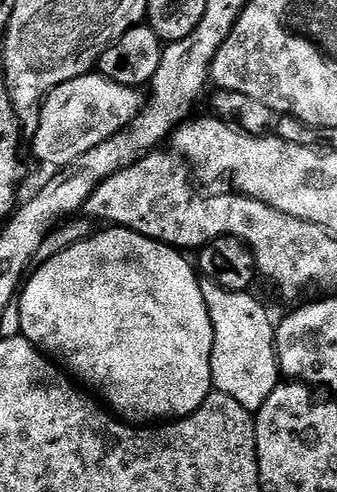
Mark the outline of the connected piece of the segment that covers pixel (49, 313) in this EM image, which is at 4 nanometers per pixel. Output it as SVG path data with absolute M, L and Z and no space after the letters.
M109 226L107 229L100 230L104 231L99 232L97 230L88 239L84 239L72 247L66 247L56 255L51 255L48 259L43 260L39 264L41 267L38 268L39 266L37 266L27 276L26 282L23 284L22 290L18 295L20 335L23 338L29 339L39 351L43 351L49 359L55 361L61 368L71 372L85 388L93 387L97 391L95 394L123 422L129 425L156 425L161 421L185 419L187 415L193 415L204 404L206 397L211 395L214 390L212 386L212 374L210 373L214 329L210 321L210 313L206 309L206 301L202 297L202 289L200 288L202 282L201 276L193 264L192 268L180 256L183 254L177 248L170 247L167 243L159 243L156 239L128 231L124 227Z

